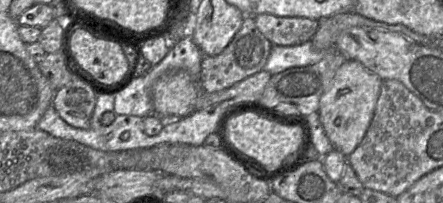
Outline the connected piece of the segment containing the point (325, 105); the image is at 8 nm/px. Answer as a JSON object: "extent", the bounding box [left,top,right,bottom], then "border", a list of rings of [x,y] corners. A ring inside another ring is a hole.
{"extent":[319,60,383,157],"border":[[[346,60],[319,102],[319,117],[335,149],[348,157],[362,142],[374,116],[383,80],[358,61]]]}

